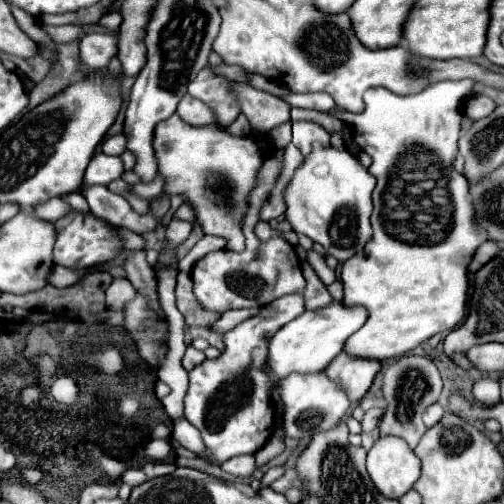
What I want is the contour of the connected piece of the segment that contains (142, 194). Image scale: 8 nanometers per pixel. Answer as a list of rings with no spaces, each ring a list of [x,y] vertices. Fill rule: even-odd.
[[[157,176],[157,180],[153,184],[133,184],[131,186],[131,194],[135,194],[137,198],[155,198],[161,192],[163,192],[161,176]]]

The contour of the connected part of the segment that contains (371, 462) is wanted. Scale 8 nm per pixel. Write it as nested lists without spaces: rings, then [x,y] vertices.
[[[381,436],[367,452],[367,472],[385,496],[399,498],[413,488],[421,474],[421,460],[397,436]]]

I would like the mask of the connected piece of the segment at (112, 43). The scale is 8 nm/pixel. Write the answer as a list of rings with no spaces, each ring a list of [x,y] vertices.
[[[101,32],[85,34],[83,44],[79,44],[81,60],[89,64],[89,68],[105,70],[107,60],[111,60],[117,52],[117,42],[119,34],[101,34]]]

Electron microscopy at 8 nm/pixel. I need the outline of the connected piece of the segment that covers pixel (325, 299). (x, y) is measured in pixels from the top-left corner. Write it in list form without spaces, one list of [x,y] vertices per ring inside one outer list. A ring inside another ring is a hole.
[[[303,260],[301,262],[301,268],[303,268],[303,276],[307,280],[307,288],[305,288],[305,308],[307,310],[319,310],[319,308],[329,306],[333,302],[333,298],[327,292],[325,284],[315,274],[315,270],[311,268],[311,264],[307,260]]]

